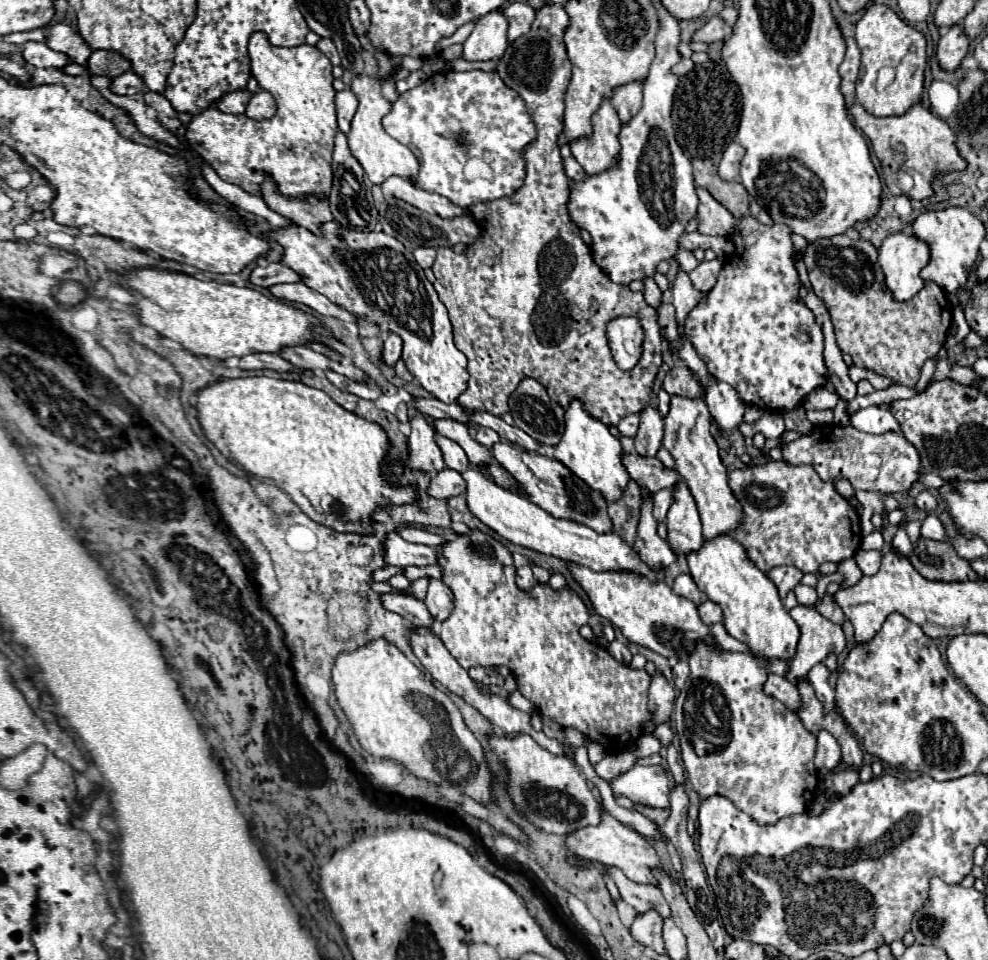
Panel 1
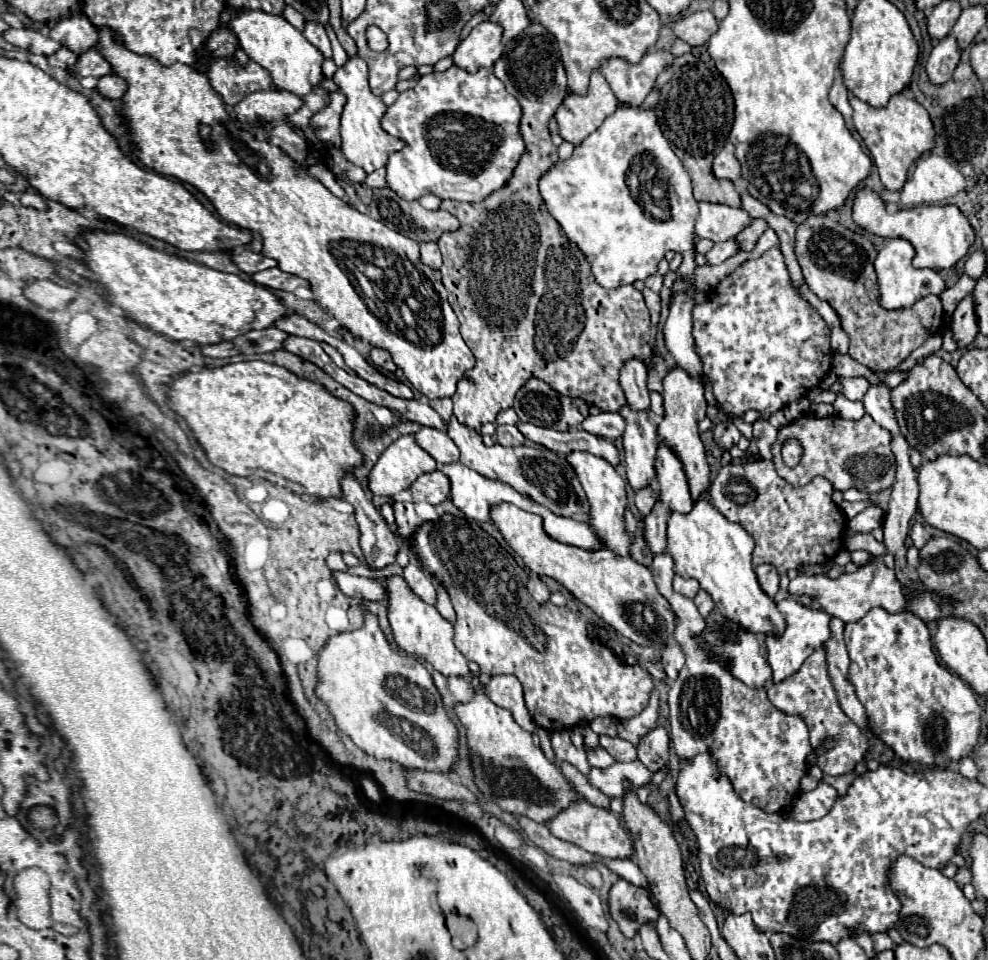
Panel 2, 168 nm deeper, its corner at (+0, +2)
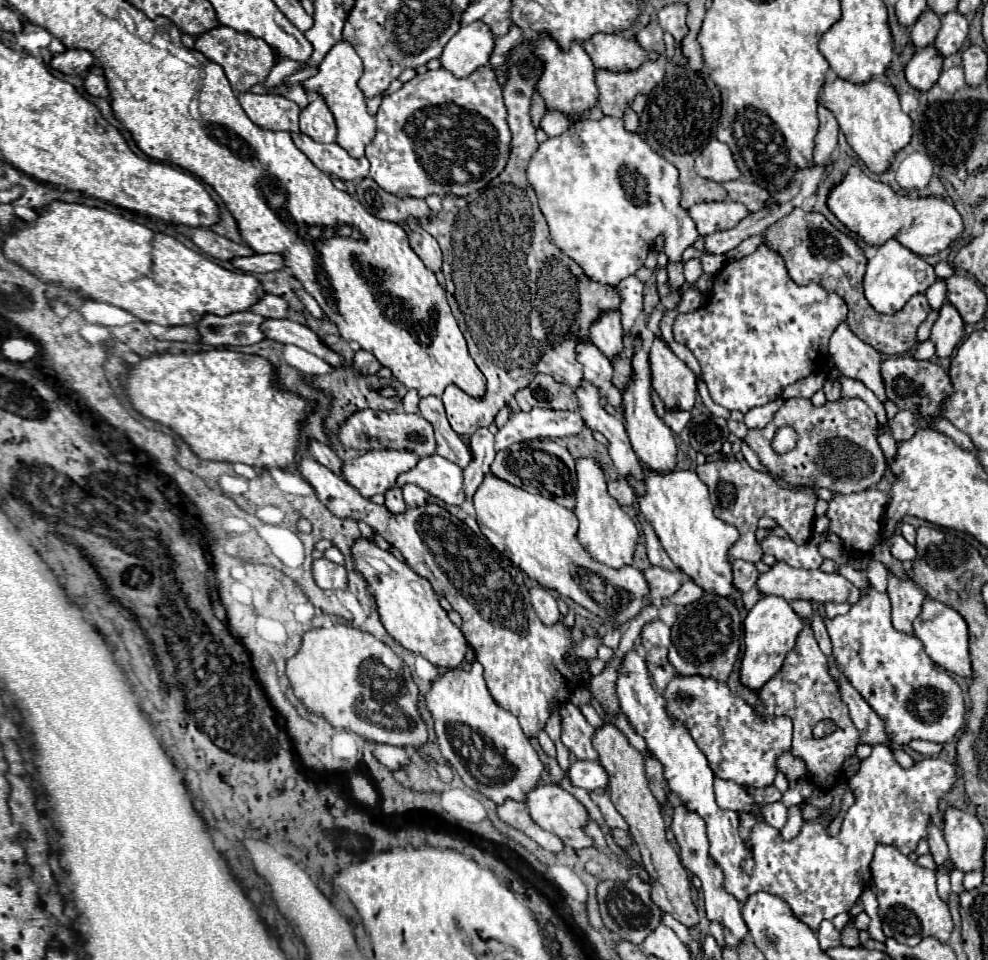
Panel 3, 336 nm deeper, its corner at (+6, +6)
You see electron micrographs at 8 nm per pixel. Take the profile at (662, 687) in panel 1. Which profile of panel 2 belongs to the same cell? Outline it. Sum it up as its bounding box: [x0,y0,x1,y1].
[639,718,669,772]

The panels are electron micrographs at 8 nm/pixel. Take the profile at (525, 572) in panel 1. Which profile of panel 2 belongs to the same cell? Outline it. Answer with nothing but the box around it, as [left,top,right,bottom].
[527,576,549,604]

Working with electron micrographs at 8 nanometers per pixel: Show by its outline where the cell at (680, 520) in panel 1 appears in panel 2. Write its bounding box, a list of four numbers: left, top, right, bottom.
[655,438,691,512]

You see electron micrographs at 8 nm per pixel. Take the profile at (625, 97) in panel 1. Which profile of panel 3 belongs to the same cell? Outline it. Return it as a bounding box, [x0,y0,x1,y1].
[583,34,659,72]

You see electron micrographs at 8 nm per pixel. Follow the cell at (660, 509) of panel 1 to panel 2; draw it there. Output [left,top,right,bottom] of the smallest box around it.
[635,486,659,516]

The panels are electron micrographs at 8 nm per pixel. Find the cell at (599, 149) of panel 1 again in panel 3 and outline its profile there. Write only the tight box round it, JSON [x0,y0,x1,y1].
[535,34,599,118]

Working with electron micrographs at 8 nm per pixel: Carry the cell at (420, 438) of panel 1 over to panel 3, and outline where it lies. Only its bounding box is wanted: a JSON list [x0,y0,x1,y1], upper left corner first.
[343,450,419,498]

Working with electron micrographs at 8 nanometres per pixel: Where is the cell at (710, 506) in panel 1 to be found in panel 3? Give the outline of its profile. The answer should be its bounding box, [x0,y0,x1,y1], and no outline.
[649,338,697,410]

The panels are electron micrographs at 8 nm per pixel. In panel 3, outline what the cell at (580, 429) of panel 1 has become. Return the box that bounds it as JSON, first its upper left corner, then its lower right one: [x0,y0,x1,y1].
[573,456,639,568]

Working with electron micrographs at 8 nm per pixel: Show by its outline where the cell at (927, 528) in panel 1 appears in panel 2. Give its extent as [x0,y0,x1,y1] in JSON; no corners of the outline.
[909,522,931,548]

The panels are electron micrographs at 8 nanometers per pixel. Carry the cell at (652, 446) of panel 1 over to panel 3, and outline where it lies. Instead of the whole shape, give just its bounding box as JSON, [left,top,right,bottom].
[593,312,623,362]

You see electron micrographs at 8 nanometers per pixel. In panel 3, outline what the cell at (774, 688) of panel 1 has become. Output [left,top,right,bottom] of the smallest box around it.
[669,594,741,680]

